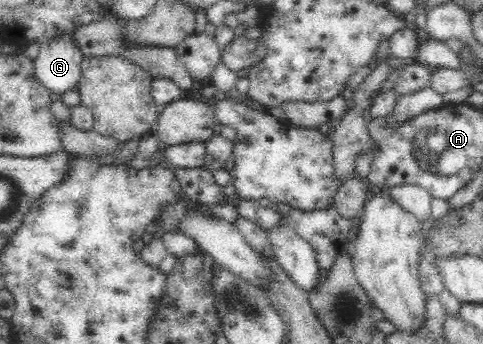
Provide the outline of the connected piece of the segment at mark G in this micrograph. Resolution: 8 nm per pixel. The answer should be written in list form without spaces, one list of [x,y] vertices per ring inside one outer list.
[[[70,32],[61,33],[59,37],[49,39],[43,44],[37,57],[32,60],[35,77],[50,93],[65,93],[77,87],[84,58],[81,50],[74,44]]]

